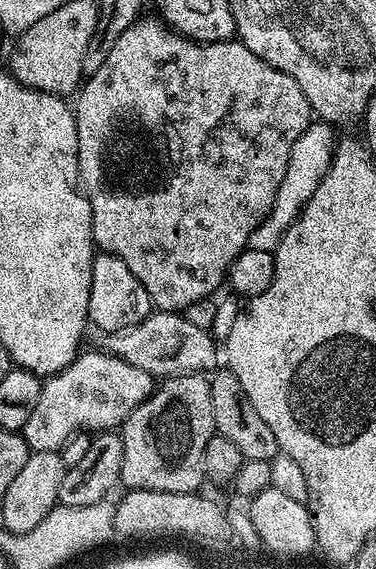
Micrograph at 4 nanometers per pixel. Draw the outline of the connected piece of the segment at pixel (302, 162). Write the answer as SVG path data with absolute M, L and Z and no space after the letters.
M324 121L310 122L309 128L299 136L295 141L295 145L289 154L287 167L279 176L277 185L277 196L273 202L273 208L269 210L268 215L261 221L261 226L256 227L251 234L249 234L249 242L247 244L248 250L251 251L267 251L272 252L276 248L278 239L285 234L286 229L295 222L295 220L302 214L305 203L315 193L315 189L321 183L321 178L329 172L329 164L333 162L333 152L335 150L335 138L333 139L334 128Z

